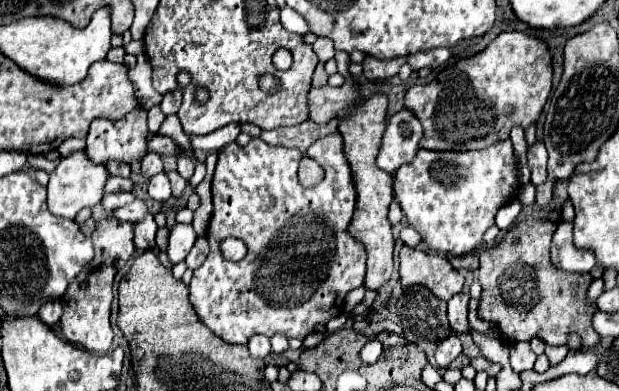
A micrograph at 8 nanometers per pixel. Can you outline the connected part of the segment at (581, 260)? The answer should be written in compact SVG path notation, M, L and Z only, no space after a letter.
M561 222L557 226L557 230L553 232L551 264L563 272L585 274L595 266L593 254L591 252L577 252L577 248L573 248L573 234L571 232L573 232L571 222Z

